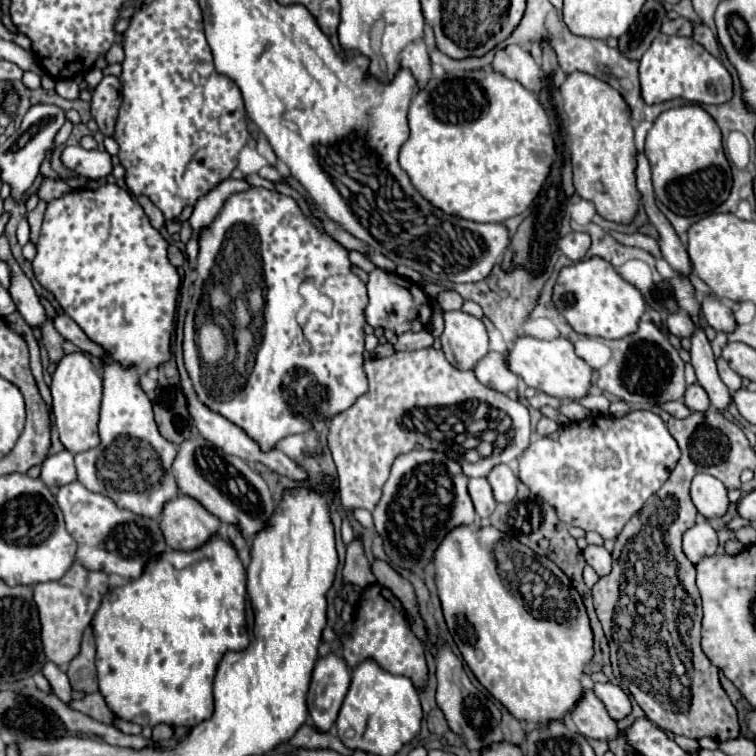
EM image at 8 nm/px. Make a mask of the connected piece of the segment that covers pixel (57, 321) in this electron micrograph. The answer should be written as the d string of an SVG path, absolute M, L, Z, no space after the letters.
M61 314L57 318L53 318L53 324L57 328L57 332L61 336L65 336L69 342L73 342L75 346L79 346L83 352L95 356L95 358L105 358L107 352L105 348L101 348L99 344L93 344L93 340L89 340L85 336L85 332L79 328L79 324L75 320L71 320L67 314Z

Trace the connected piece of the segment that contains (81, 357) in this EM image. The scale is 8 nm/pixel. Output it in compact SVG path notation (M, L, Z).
M83 352L67 354L59 364L51 380L51 396L53 396L53 412L57 418L57 430L63 446L77 454L89 448L95 448L99 444L99 408L101 408L101 396L103 396L103 380L101 374L91 364L89 356Z

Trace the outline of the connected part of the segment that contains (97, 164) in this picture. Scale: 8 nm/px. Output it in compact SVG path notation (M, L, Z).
M65 146L61 152L65 168L85 178L105 178L111 174L111 156L103 150L85 150L81 146Z

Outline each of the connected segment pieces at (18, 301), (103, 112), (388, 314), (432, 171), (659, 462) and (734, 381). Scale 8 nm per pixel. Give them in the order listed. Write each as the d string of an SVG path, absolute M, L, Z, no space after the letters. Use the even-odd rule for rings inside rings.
M9 259L9 264L12 265L11 274L11 298L17 306L17 312L21 312L21 318L31 326L31 328L41 328L47 320L45 308L39 302L39 296L35 294L29 278L23 274L21 267L14 259Z
M105 76L93 92L91 114L105 136L113 136L117 110L121 106L121 80L117 76Z
M375 268L369 274L367 290L369 290L369 310L365 310L365 316L373 328L381 326L385 330L393 330L395 334L403 334L407 330L419 332L429 324L431 320L429 298L423 294L423 290L415 282L405 280L395 272L385 272L381 268Z
M471 70L471 72L463 72L461 76L451 78L449 74L443 78L431 78L427 86L419 88L417 94L413 96L411 104L409 104L409 112L407 112L407 120L409 120L409 138L407 142L401 146L399 152L399 164L401 168L407 172L407 176L411 178L411 184L415 186L415 190L429 200L435 208L441 208L445 214L453 214L465 220L473 220L473 222L503 222L507 218L513 218L521 212L525 212L529 208L529 204L537 198L549 170L555 158L555 144L553 144L553 132L551 132L551 122L543 110L543 106L537 102L535 94L529 92L527 88L523 88L517 80L509 80L505 76L501 76L499 72L485 72L485 70Z
M637 410L637 412L629 412L629 414L623 416L623 418L597 416L597 418L585 418L585 420L581 420L581 422L571 422L571 426L567 424L567 426L563 426L563 428L559 430L559 438L557 438L557 440L553 440L553 438L539 438L539 440L531 442L531 444L525 448L525 452L521 454L519 462L517 462L517 478L519 478L533 494L537 494L537 496L543 498L545 502L549 502L549 504L557 510L559 520L563 520L565 524L569 524L569 526L579 526L579 528L583 528L583 530L595 530L595 532L599 532L605 540L613 540L613 538L619 536L619 532L621 532L623 526L631 520L631 516L635 516L635 514L641 510L641 506L647 502L647 498L653 496L653 494L663 486L663 482L669 478L669 474L671 474L671 471L675 468L679 456L681 456L679 446L677 446L675 438L669 434L669 430L667 430L667 426L663 424L663 420L661 420L655 412Z
M717 358L717 372L723 384L729 388L729 392L737 392L741 388L741 376L737 376L737 372L733 372L723 358Z

